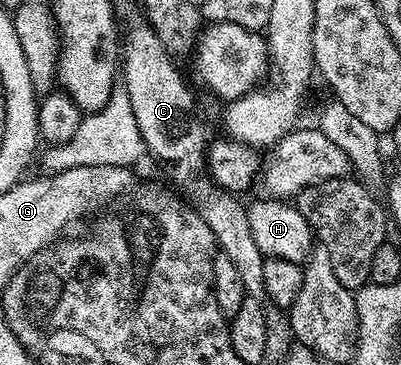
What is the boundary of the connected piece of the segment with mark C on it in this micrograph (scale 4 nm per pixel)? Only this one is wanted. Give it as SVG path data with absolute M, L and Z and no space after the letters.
M139 21L125 32L122 51L122 82L124 90L129 95L132 103L132 111L136 116L137 127L140 129L143 146L160 161L174 165L172 171L173 179L180 185L186 187L191 197L198 202L194 205L198 216L205 221L205 224L212 229L215 244L219 250L231 258L237 271L240 274L240 281L244 282L244 289L247 298L260 300L263 303L268 301L267 289L264 287L264 259L265 256L260 253L256 246L256 241L252 238L252 231L249 228L247 208L237 200L235 194L227 191L225 188L215 187L215 184L203 173L208 161L208 138L200 120L196 117L196 103L194 97L184 81L181 73L178 71L171 55L171 52L160 41L155 31L151 29L149 23Z

